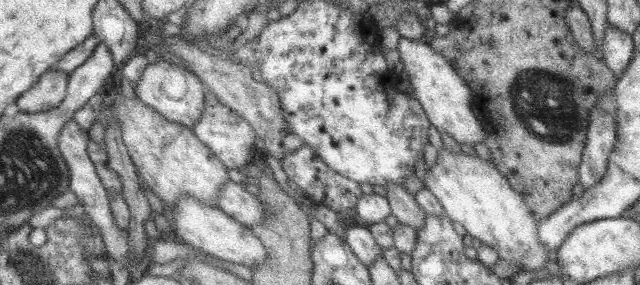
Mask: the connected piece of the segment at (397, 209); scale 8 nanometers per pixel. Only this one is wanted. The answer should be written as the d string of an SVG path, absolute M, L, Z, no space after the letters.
M387 182L386 196L390 213L399 224L405 224L417 231L423 227L426 213L418 206L414 196L408 193L401 184Z

